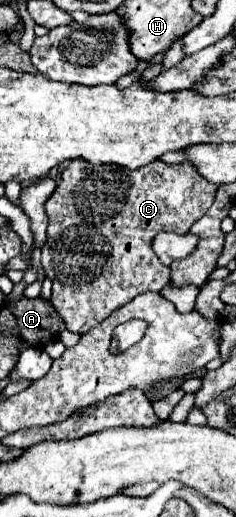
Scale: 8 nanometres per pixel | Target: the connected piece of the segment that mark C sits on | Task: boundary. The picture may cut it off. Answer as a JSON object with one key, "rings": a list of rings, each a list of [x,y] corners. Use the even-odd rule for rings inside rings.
{"rings":[[[74,158],[74,162],[62,170],[60,182],[46,202],[48,240],[42,248],[42,268],[52,280],[50,300],[62,314],[66,328],[84,334],[136,294],[146,290],[160,292],[170,280],[170,268],[164,266],[152,250],[154,234],[186,234],[212,206],[216,188],[218,186],[202,178],[190,162],[166,164],[158,160],[150,162],[150,166],[142,166],[142,170],[126,170],[126,166],[90,166],[90,162],[82,162],[82,158]]]}

